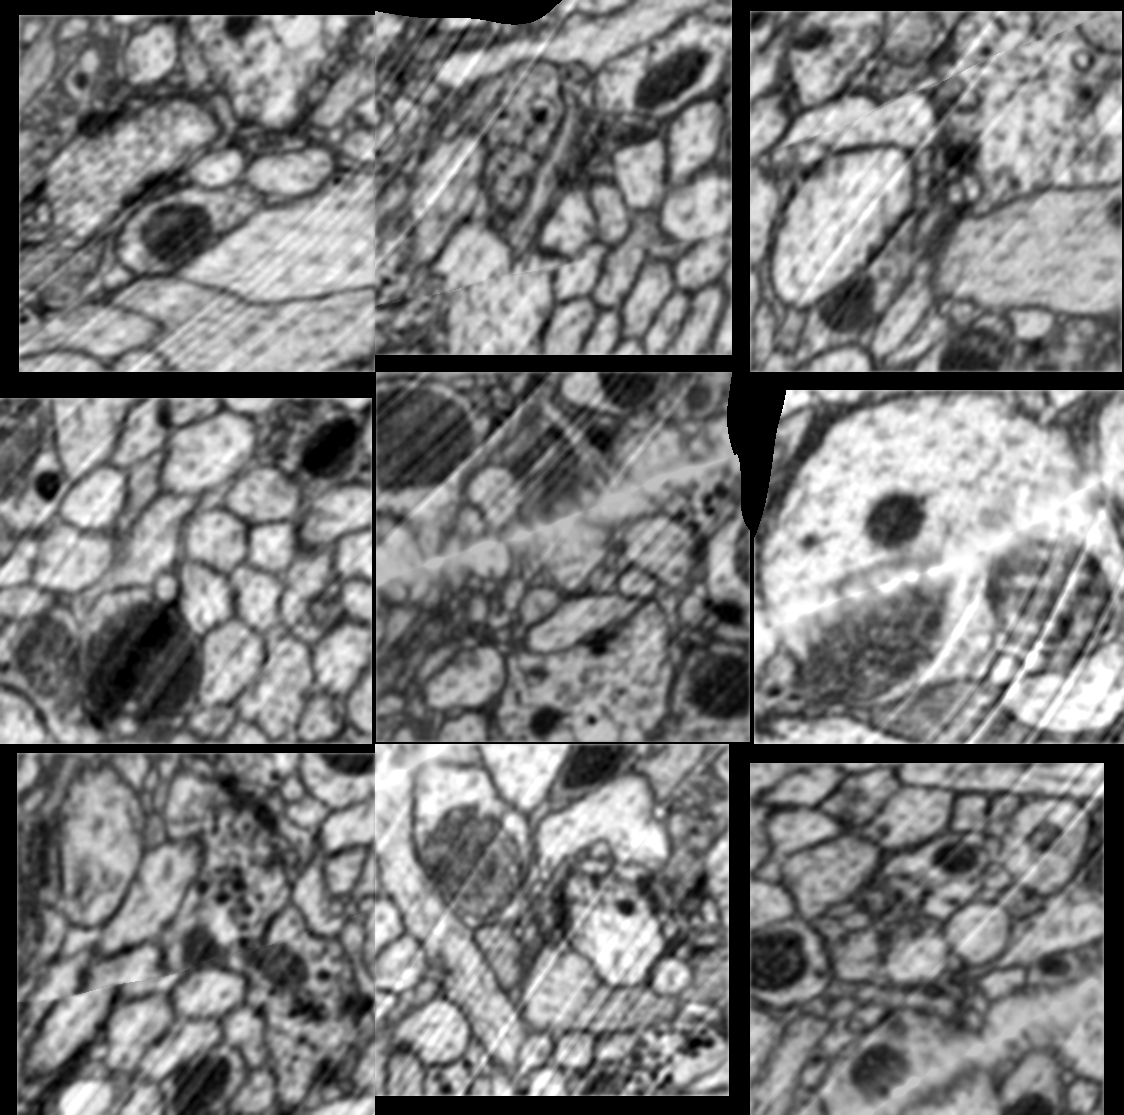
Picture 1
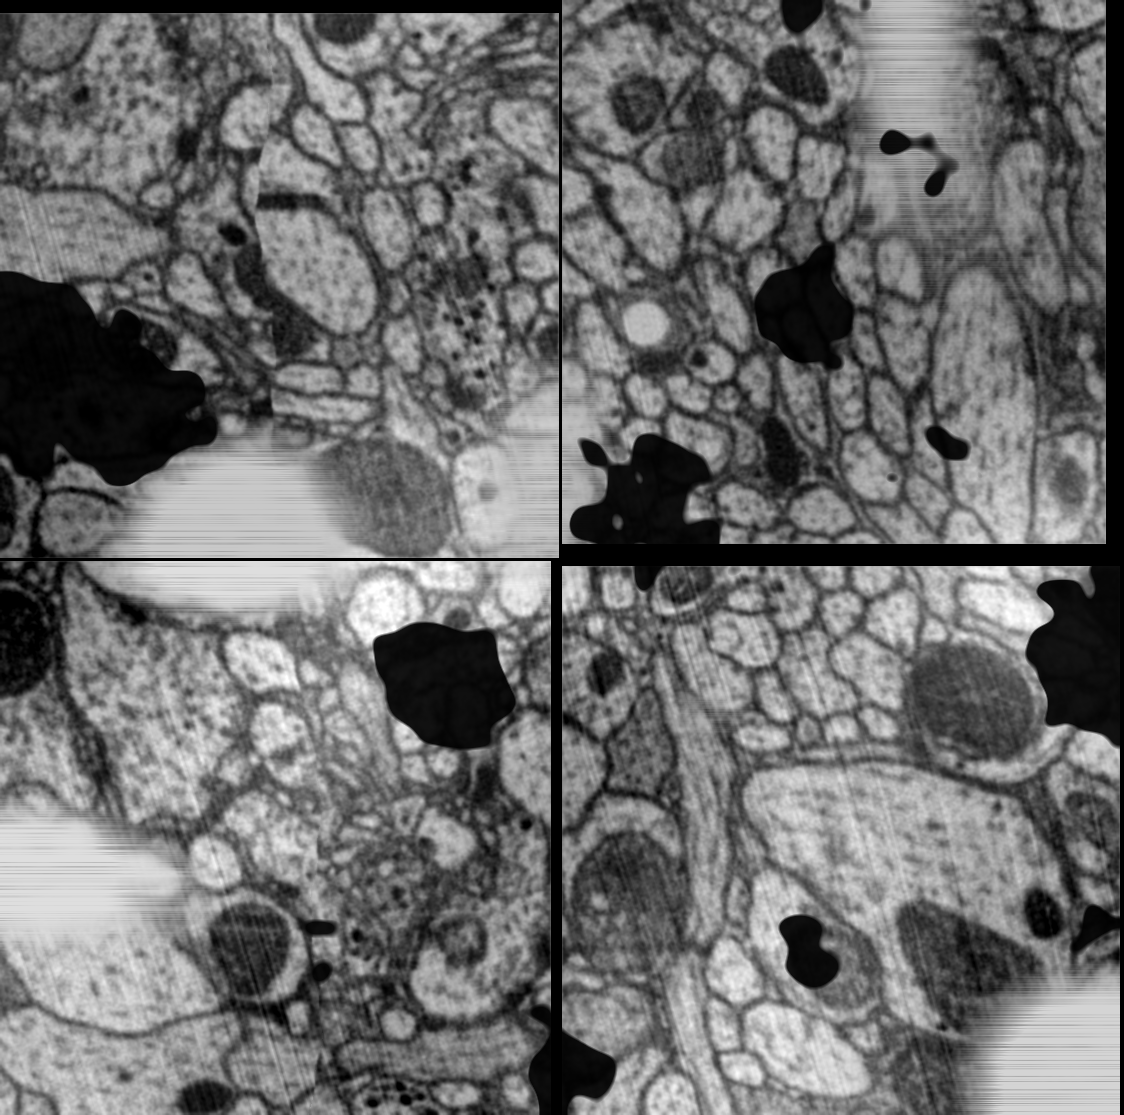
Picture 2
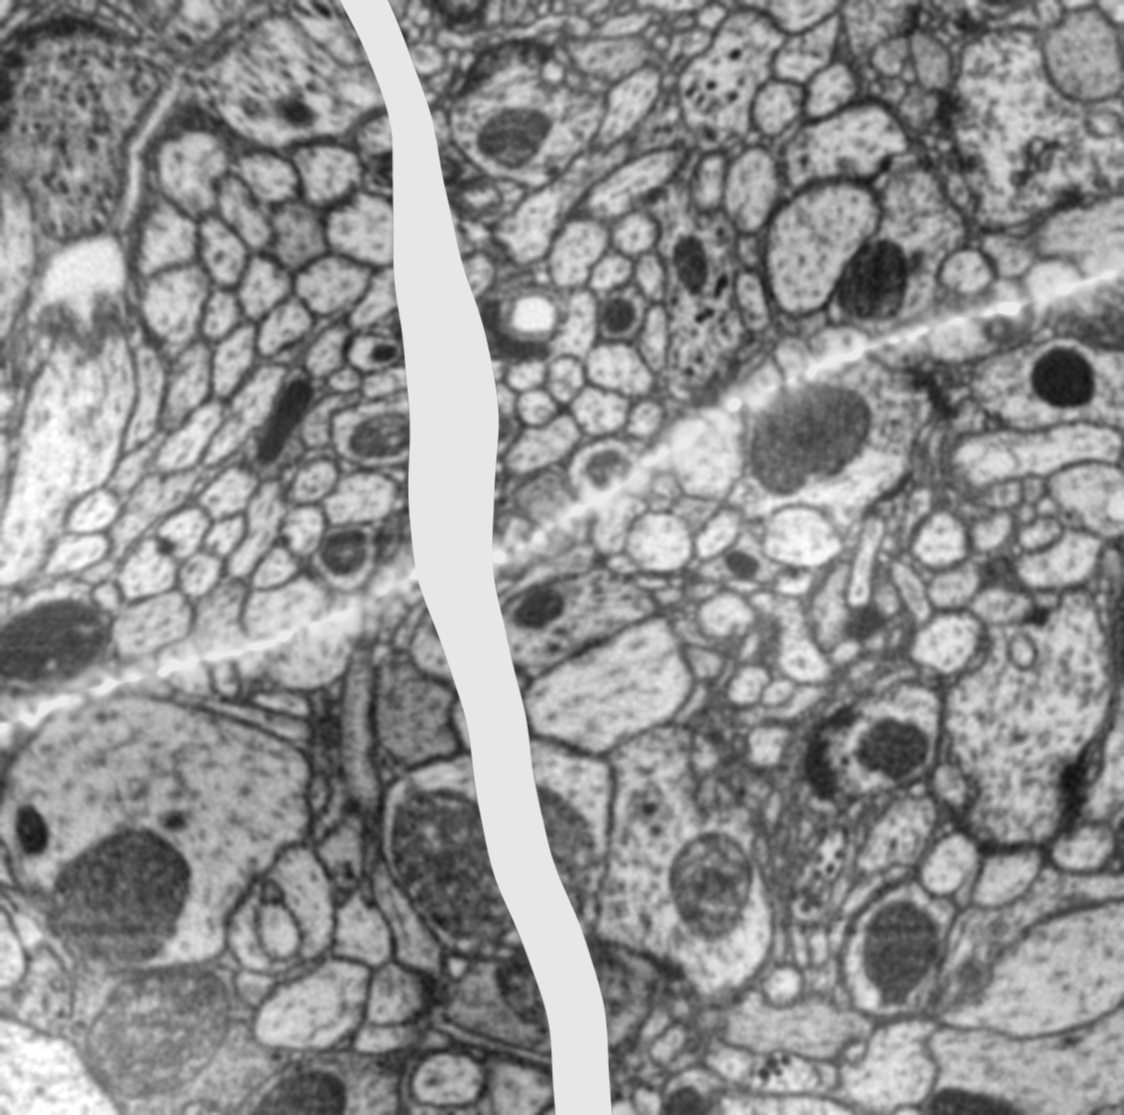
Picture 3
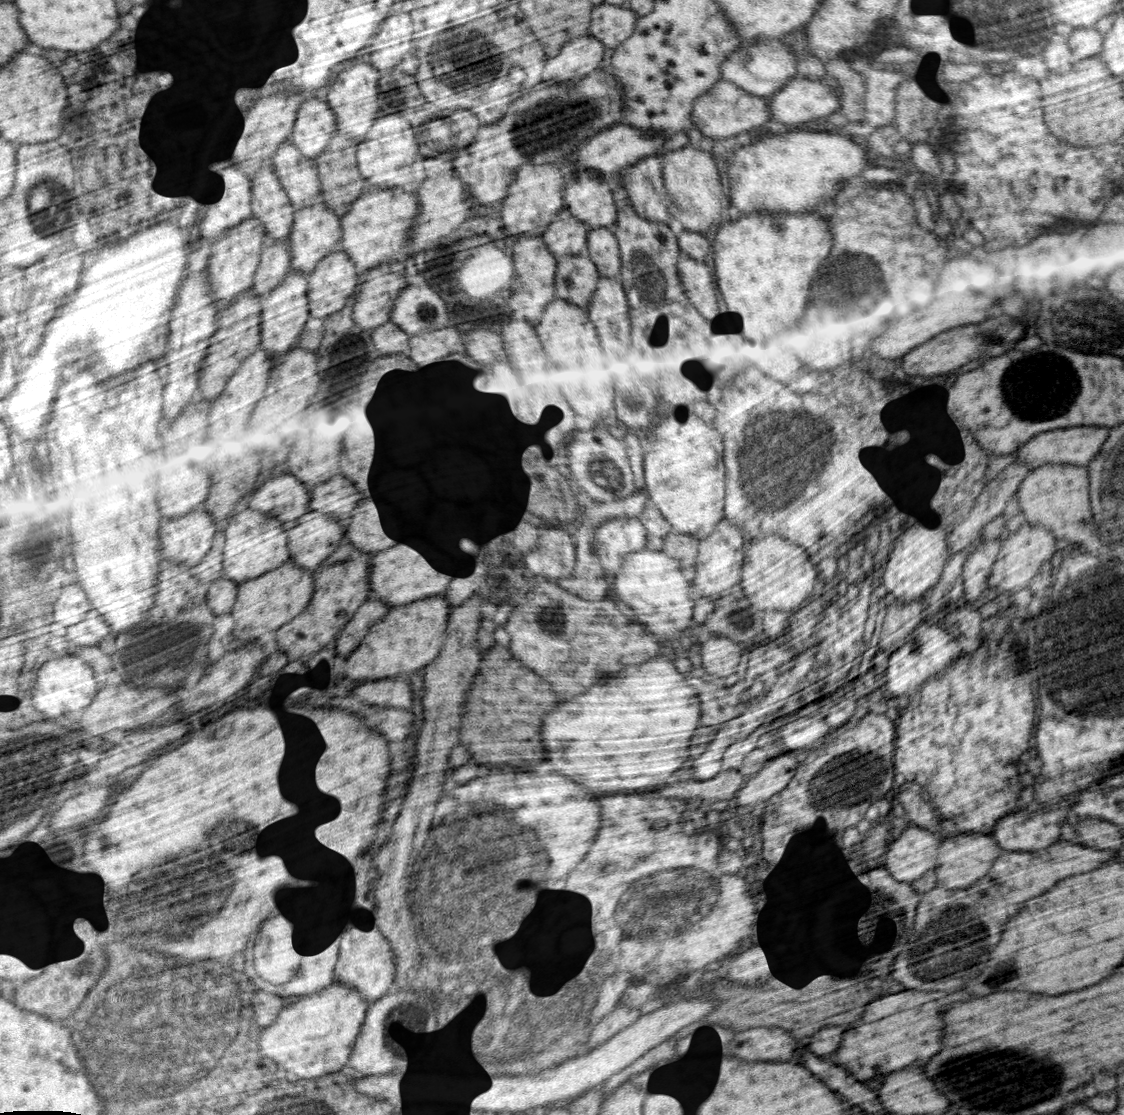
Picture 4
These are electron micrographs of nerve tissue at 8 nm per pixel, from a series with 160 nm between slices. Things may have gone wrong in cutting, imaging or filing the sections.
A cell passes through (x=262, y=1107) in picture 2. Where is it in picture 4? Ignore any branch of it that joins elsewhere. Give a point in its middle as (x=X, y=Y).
(x=910, y=1093)

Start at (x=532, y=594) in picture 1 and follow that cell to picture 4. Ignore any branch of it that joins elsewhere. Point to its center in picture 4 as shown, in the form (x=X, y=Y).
(x=898, y=624)

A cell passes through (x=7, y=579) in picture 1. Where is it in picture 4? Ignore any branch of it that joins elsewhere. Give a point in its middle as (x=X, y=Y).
(x=73, y=605)

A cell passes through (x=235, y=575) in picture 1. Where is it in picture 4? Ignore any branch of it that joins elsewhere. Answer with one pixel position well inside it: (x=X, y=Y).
(x=315, y=539)

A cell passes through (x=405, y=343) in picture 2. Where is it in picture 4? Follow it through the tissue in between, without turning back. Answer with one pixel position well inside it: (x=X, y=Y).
(x=696, y=277)

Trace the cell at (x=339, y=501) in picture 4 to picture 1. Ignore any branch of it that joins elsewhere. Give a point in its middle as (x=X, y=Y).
(x=273, y=547)

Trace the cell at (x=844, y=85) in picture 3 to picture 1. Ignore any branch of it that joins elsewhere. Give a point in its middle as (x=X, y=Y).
(x=766, y=123)

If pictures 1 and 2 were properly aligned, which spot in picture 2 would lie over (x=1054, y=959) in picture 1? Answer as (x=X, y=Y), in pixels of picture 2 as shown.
(x=464, y=613)

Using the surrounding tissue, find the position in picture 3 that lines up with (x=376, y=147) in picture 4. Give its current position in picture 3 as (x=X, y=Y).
(x=361, y=210)

